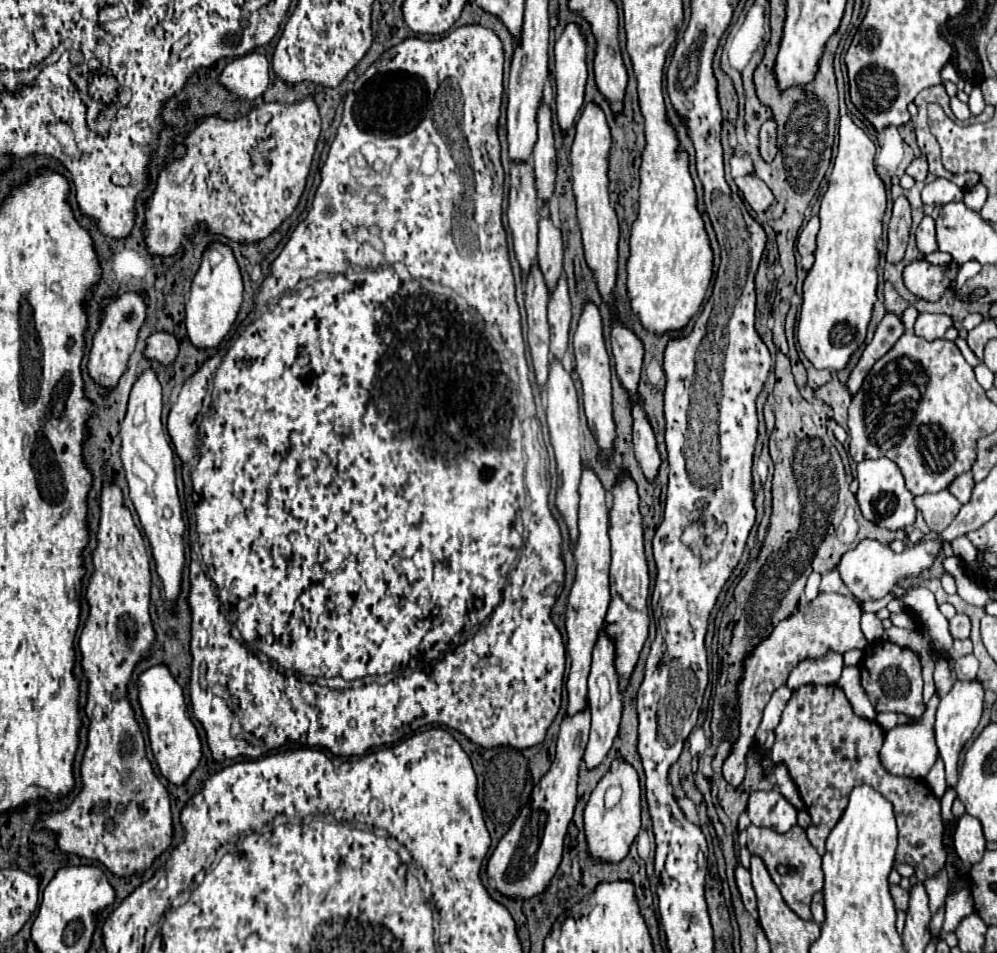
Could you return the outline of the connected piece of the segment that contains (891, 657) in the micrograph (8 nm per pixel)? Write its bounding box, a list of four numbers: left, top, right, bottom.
[861,642,925,718]

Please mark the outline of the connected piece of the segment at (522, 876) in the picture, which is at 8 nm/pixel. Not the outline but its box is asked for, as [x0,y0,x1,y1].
[487,708,589,900]

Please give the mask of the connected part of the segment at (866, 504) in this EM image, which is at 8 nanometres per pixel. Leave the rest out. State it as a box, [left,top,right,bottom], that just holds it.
[857,458,917,530]

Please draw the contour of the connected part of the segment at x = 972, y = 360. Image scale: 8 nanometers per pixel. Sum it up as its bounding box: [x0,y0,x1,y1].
[955,338,981,366]

